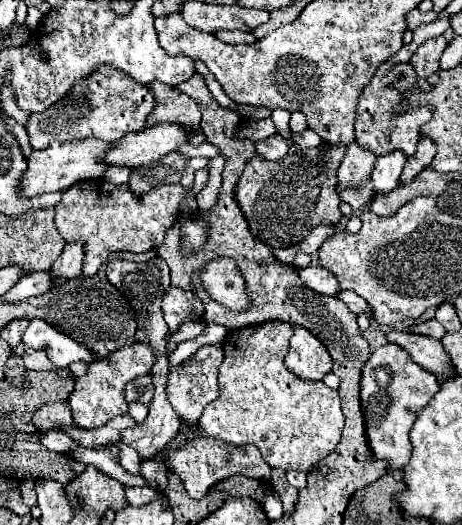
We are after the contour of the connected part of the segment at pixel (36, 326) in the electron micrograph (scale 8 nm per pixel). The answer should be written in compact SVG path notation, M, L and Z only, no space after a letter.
M32 319L28 329L24 331L24 345L26 347L32 347L32 349L40 349L48 355L48 359L64 369L68 367L72 361L86 361L86 363L92 363L94 361L94 353L76 343L74 339L66 337L64 333L56 331L52 325L48 325L46 321L42 319Z

